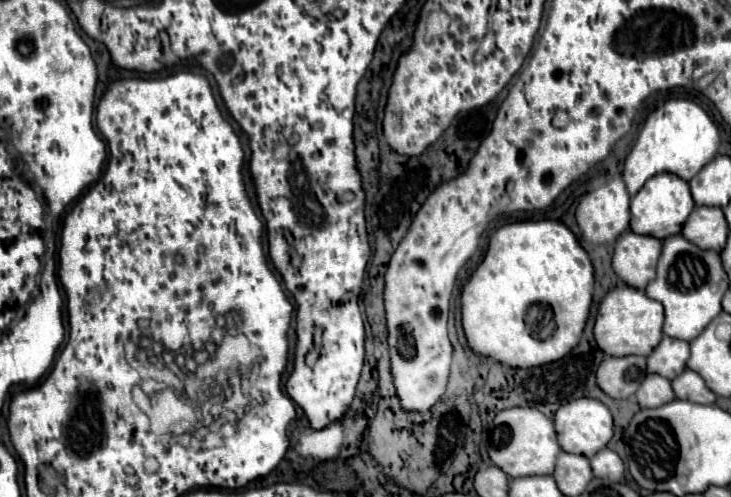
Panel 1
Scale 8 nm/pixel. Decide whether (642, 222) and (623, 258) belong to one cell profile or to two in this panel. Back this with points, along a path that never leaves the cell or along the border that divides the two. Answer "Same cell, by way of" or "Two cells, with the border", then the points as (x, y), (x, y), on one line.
Two cells, with the border (630, 229), (632, 229), (636, 234), (641, 234), (642, 236), (653, 236), (654, 238), (663, 241)

